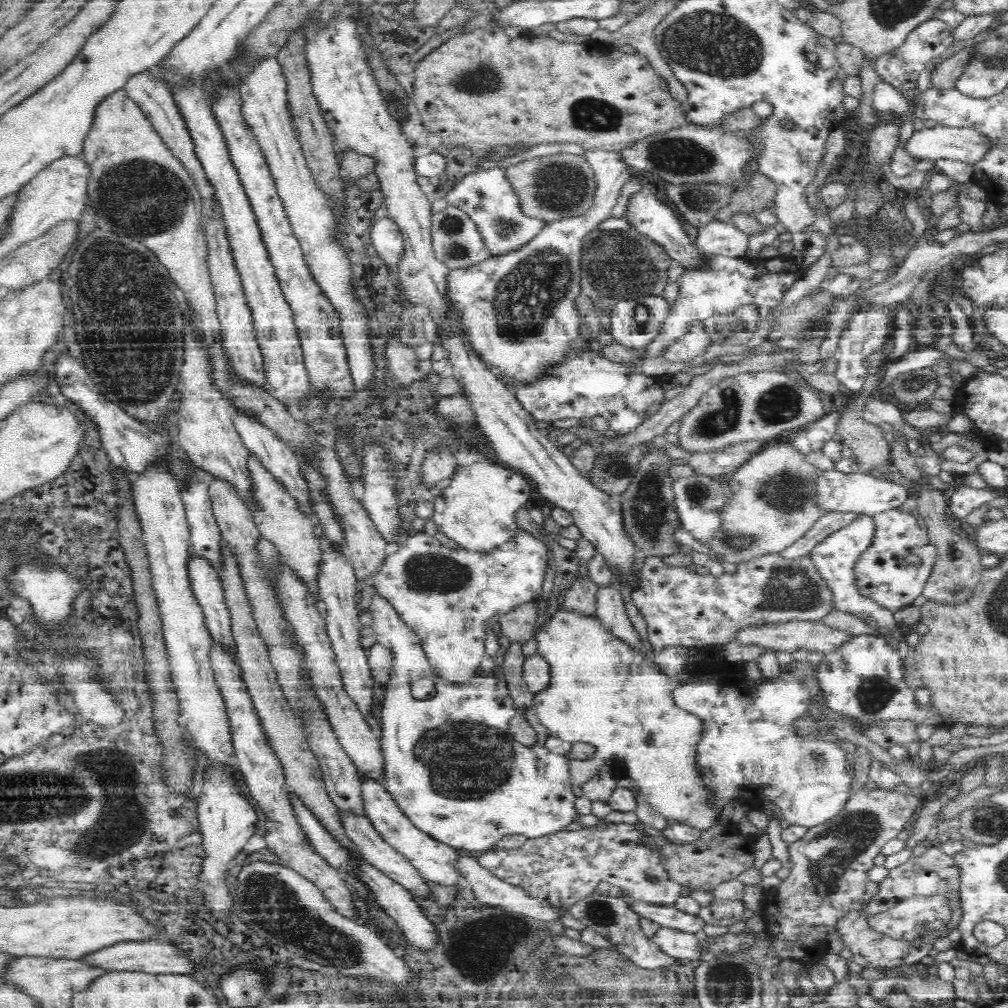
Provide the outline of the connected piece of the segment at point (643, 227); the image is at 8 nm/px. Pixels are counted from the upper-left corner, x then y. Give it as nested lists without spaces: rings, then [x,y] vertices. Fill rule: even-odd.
[[[640,191],[636,196],[631,196],[628,204],[628,212],[626,218],[629,219],[632,228],[642,232],[652,240],[658,242],[664,247],[664,250],[671,256],[672,260],[676,260],[685,270],[712,270],[712,255],[696,246],[696,242],[690,240],[690,236],[686,230],[682,228],[682,220],[680,216],[670,209],[666,202],[662,202],[652,192]]]

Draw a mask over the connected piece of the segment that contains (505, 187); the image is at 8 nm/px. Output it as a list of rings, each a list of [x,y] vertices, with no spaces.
[[[497,166],[481,169],[466,175],[445,195],[446,204],[468,213],[478,225],[492,254],[505,253],[526,244],[540,232],[544,222],[524,216],[519,209],[518,197],[503,177],[504,170]]]

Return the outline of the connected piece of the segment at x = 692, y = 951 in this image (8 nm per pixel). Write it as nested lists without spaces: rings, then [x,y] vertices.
[[[661,926],[652,937],[658,947],[671,957],[699,963],[704,948],[703,941],[698,936],[674,927]]]

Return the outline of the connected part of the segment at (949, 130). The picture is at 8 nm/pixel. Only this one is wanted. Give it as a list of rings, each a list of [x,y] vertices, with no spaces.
[[[934,126],[933,128],[924,128],[914,132],[914,135],[906,144],[906,151],[914,156],[917,160],[929,159],[938,160],[939,158],[949,158],[950,160],[958,160],[964,164],[978,164],[992,150],[998,148],[999,142],[991,136],[983,134],[973,126]]]

